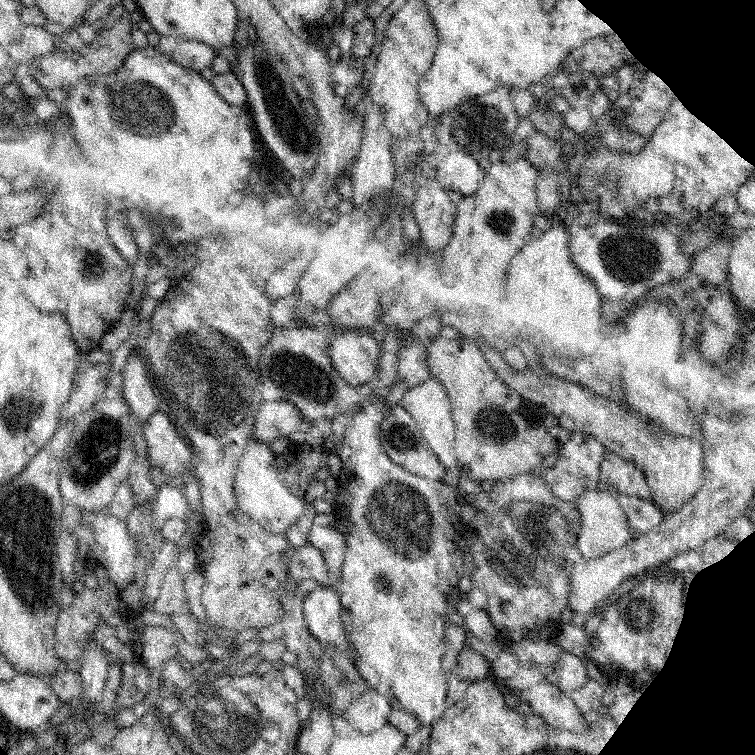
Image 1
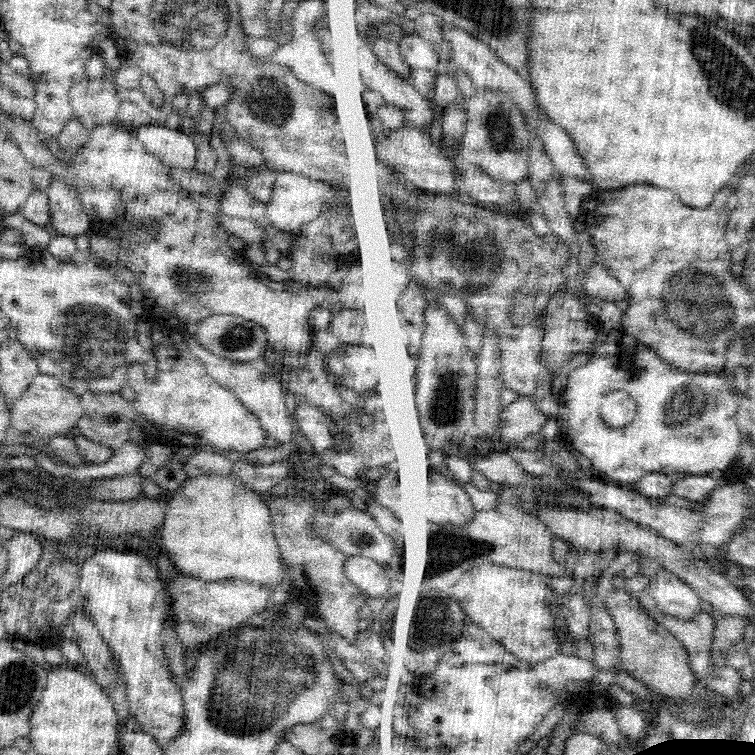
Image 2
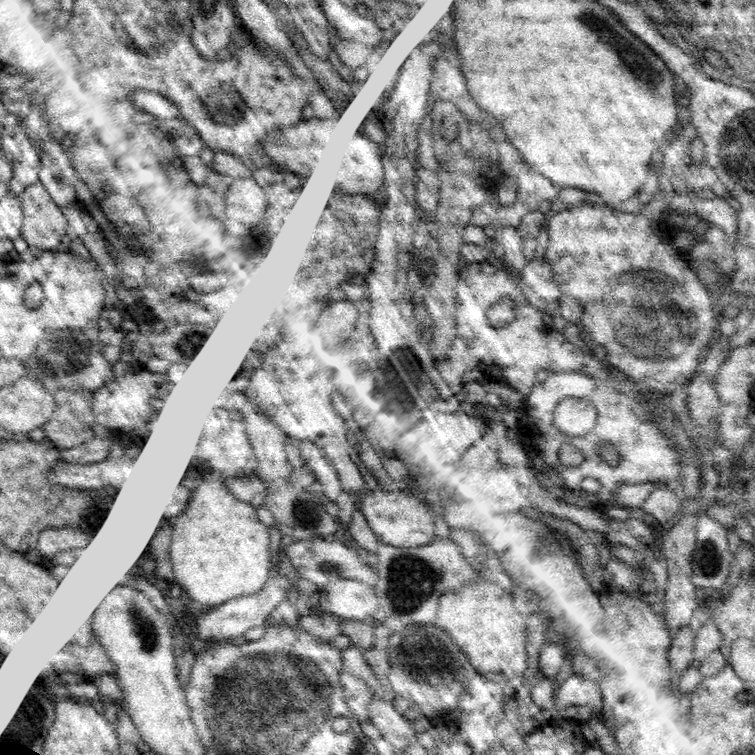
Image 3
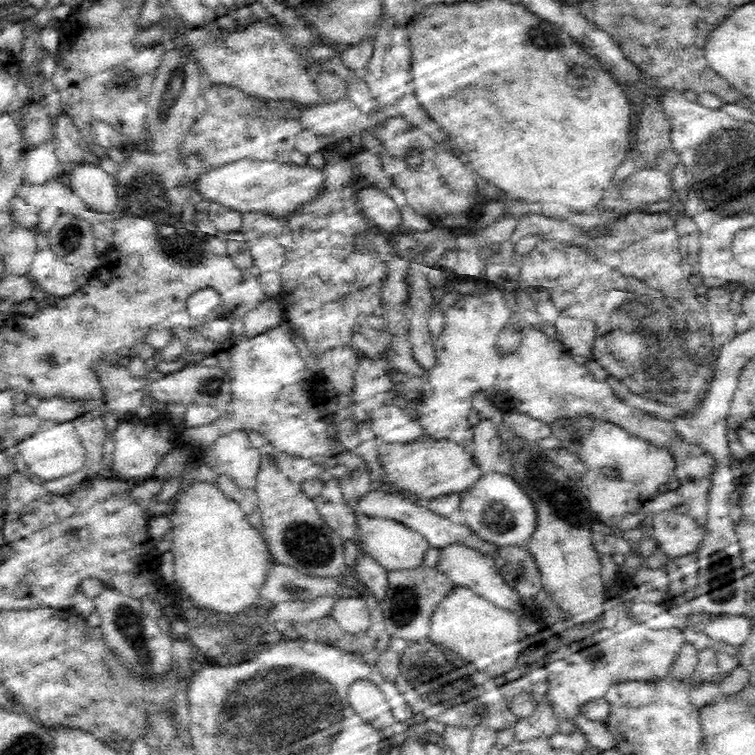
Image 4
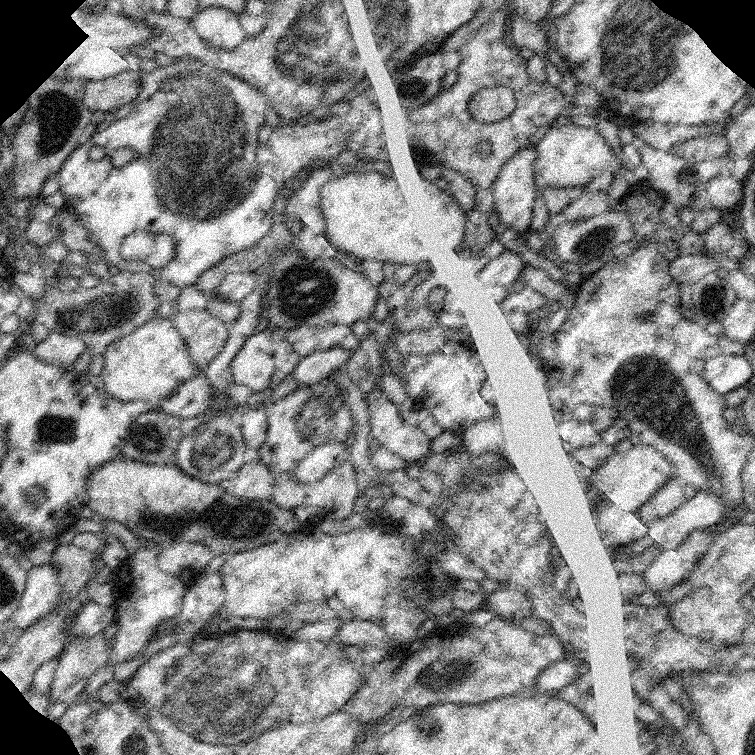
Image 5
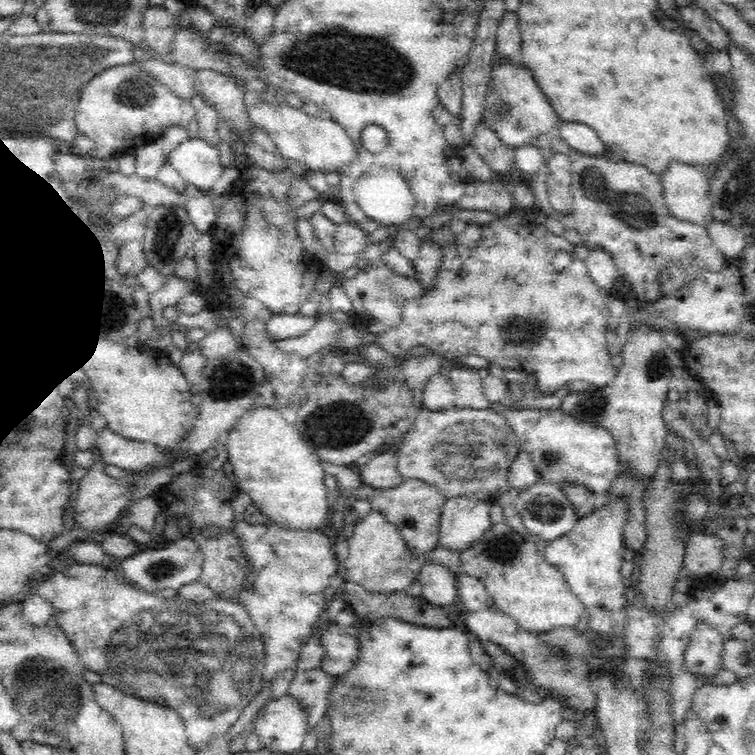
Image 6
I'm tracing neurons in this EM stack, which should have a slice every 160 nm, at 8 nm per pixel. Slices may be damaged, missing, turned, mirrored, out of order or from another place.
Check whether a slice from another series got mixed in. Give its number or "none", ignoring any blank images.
none

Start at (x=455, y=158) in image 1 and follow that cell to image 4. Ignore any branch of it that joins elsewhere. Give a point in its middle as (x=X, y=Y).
(x=352, y=614)

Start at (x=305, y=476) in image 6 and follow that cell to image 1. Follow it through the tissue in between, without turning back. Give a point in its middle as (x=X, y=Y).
(x=552, y=309)

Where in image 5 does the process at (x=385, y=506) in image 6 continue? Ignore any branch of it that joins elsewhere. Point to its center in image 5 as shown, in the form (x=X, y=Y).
(x=304, y=340)

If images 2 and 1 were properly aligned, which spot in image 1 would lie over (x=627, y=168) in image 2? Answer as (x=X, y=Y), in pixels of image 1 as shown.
(x=42, y=333)

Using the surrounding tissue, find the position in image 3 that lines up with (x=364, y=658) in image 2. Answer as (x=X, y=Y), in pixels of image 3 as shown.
(x=361, y=688)

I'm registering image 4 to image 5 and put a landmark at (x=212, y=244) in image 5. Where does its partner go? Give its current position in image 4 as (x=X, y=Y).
(x=339, y=659)

